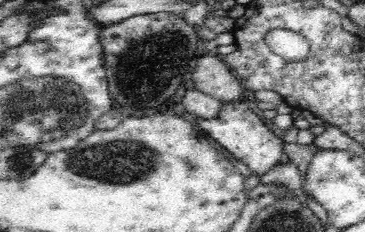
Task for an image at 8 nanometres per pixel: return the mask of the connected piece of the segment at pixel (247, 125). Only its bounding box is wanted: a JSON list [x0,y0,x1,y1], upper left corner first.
[198,98,286,177]

